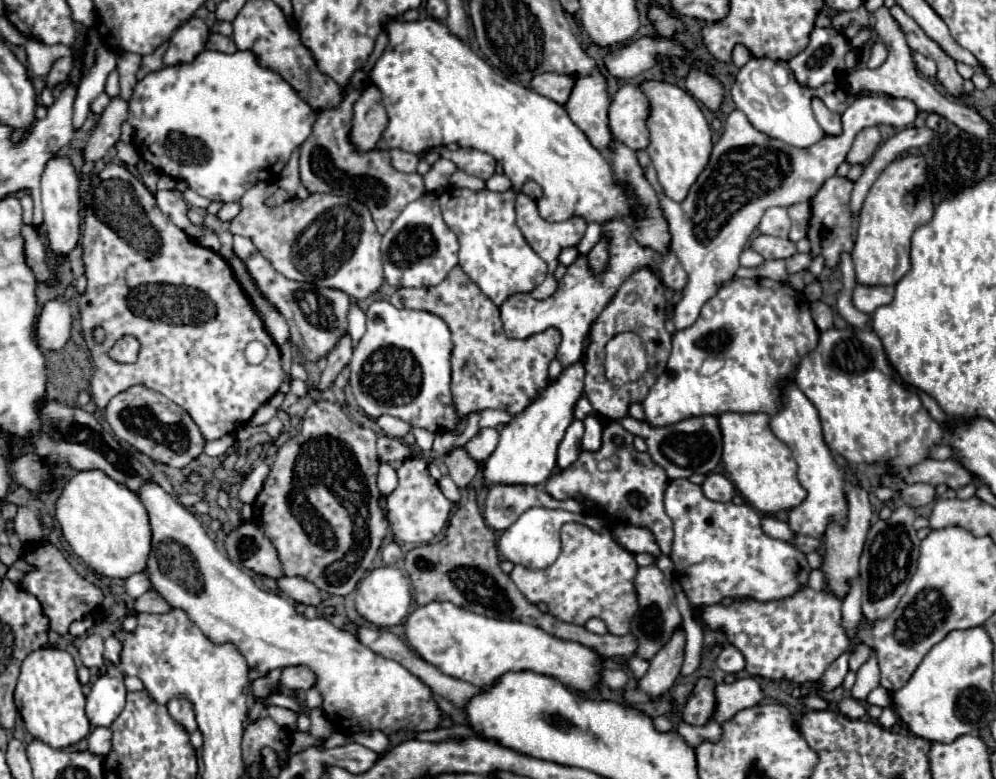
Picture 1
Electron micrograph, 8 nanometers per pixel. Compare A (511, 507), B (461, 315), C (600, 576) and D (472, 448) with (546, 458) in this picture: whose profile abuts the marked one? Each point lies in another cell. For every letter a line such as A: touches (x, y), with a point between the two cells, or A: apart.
A: touches (513, 484)
B: touches (532, 402)
C: apart
D: touches (494, 450)

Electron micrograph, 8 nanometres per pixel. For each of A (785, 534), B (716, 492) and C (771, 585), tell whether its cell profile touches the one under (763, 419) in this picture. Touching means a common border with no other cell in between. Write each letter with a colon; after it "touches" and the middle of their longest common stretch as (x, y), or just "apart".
A: touches (770, 514)
B: touches (731, 480)
C: touches (754, 507)

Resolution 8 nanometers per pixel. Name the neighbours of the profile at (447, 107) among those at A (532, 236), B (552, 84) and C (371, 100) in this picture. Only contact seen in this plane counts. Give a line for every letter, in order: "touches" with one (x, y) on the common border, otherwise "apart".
A: touches (557, 222)
B: touches (545, 95)
C: touches (384, 108)

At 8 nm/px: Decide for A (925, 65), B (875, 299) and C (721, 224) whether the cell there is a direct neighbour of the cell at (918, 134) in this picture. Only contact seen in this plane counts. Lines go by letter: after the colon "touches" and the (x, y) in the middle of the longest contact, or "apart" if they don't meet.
A: apart
B: apart
C: touches (902, 128)

